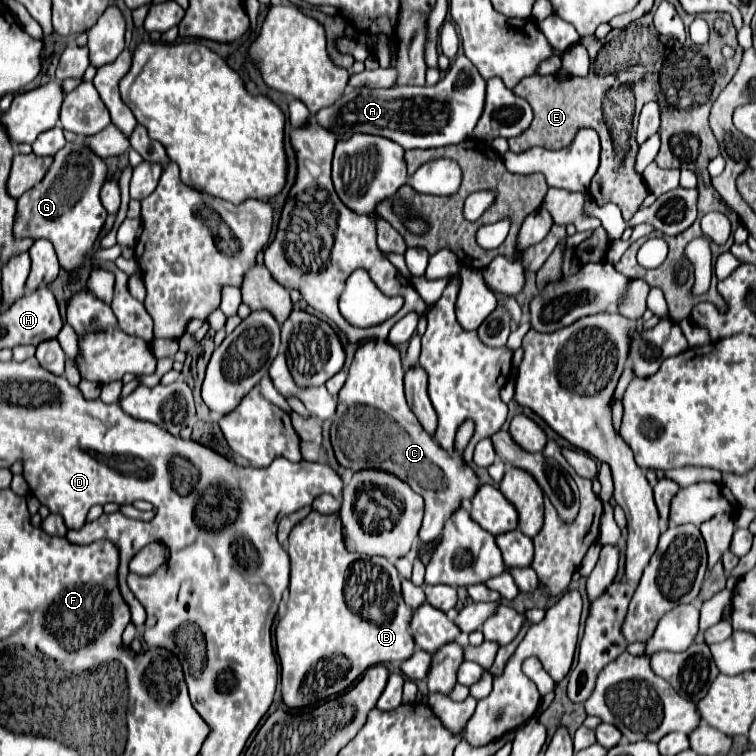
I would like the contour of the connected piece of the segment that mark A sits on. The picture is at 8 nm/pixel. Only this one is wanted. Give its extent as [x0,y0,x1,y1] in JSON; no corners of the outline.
[314,55,486,149]

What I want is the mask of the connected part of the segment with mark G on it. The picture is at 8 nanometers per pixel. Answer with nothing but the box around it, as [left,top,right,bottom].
[14,139,108,275]

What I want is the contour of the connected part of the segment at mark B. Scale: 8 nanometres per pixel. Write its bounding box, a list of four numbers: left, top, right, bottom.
[274,511,416,709]

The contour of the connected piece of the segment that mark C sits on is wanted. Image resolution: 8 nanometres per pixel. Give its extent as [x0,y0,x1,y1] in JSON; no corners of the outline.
[334,339,480,543]

